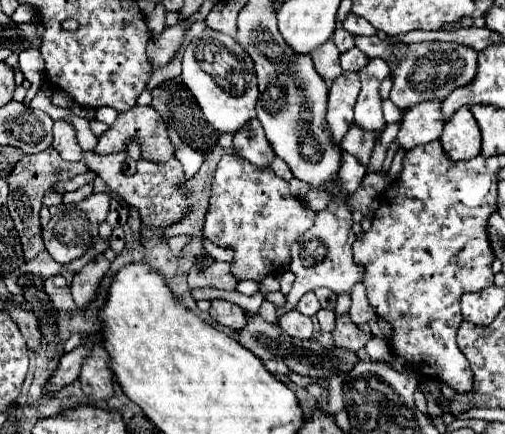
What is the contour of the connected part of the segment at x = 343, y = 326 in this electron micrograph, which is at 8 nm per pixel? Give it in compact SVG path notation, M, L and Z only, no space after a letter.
M349 315L337 317L337 325L335 325L335 331L331 335L333 335L335 347L349 349L349 351L359 351L365 347L365 343L369 339L373 339L371 333L363 333L357 325L353 325Z

